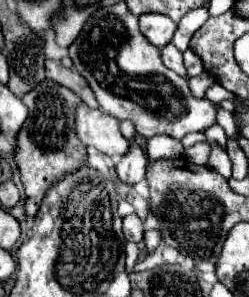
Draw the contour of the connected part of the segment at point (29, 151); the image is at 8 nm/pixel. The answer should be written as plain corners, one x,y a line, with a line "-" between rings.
44,80
40,86
24,94
22,102
28,106
30,114
18,134
16,162
26,192
26,214
36,214
48,186
54,186
56,180
76,172
80,166
88,166
88,154
86,146
80,138
76,138
76,106
80,104
78,94
52,80

